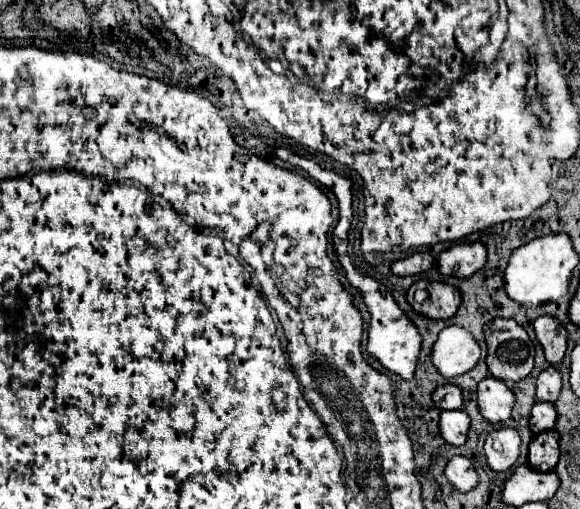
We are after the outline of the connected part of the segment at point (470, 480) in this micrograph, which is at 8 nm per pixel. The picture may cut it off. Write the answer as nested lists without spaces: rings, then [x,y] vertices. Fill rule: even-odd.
[[[453,456],[445,468],[445,474],[447,474],[449,482],[461,492],[469,492],[471,488],[475,488],[479,484],[479,474],[477,474],[473,462],[465,456]]]

